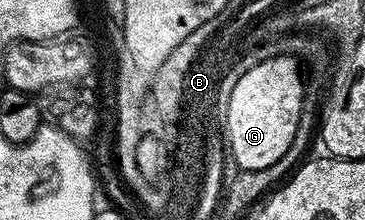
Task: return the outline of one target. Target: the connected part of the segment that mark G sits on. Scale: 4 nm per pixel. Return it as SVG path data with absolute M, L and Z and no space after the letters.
M275 56L247 69L238 77L227 105L224 138L227 140L227 151L235 157L240 170L267 169L297 142L304 89L302 68L291 56Z

